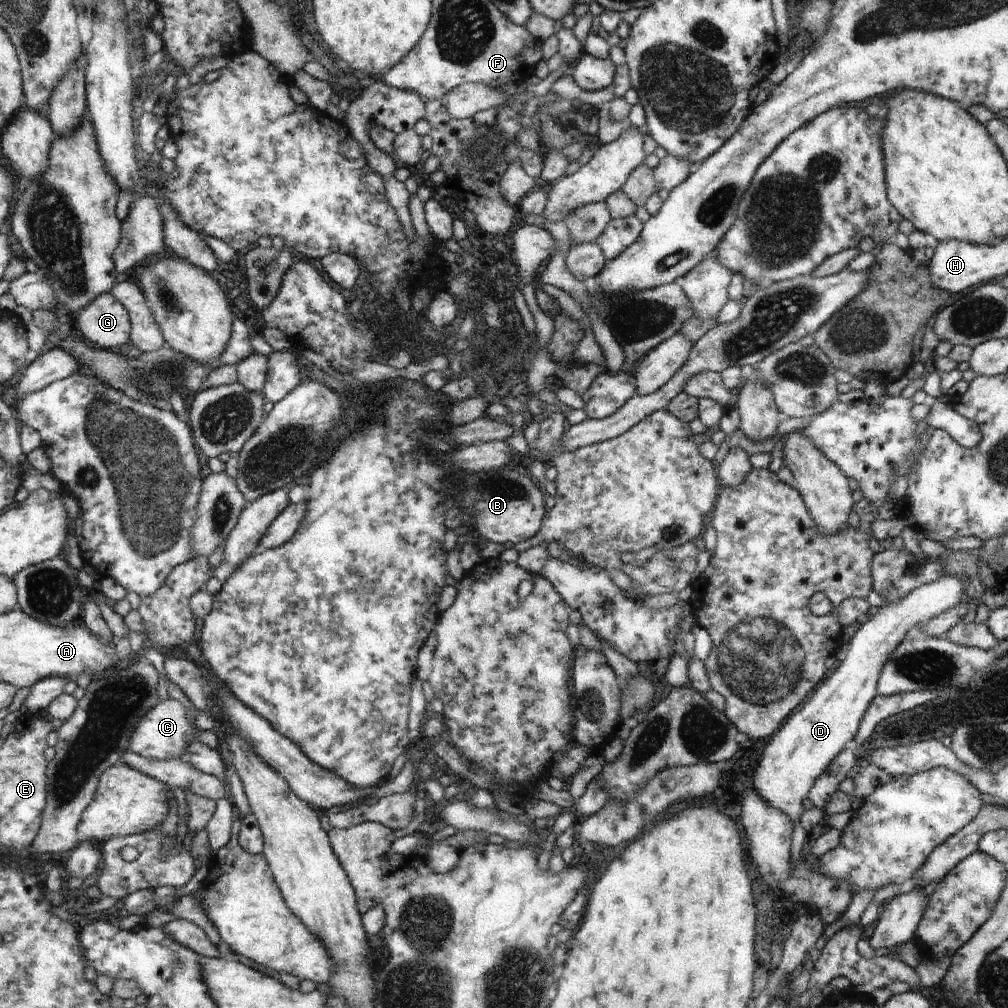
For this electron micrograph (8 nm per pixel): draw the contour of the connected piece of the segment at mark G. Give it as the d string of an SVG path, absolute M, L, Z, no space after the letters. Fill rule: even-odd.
M109 292L77 312L76 319L79 335L97 347L114 350L130 340L132 326L128 312Z

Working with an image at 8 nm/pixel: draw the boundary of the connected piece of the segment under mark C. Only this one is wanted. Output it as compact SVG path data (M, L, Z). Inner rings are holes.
M173 699L164 700L156 704L152 710L148 710L144 716L140 716L140 722L136 724L136 728L132 728L128 751L152 760L164 761L184 756L192 740L200 740L209 749L220 750L220 742L214 731L196 729L197 726L188 720L186 706Z

